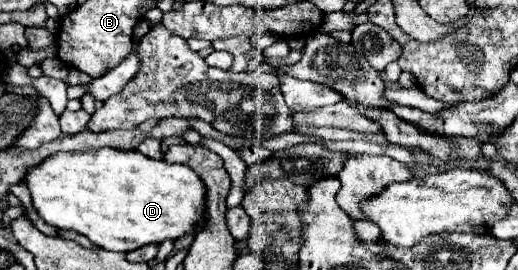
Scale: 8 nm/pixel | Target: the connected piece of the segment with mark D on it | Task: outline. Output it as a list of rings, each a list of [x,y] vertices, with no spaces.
[[[103,146],[87,152],[57,152],[45,158],[43,164],[29,168],[23,184],[31,192],[33,208],[47,224],[59,230],[75,230],[93,244],[113,252],[129,252],[143,244],[161,244],[167,238],[181,238],[185,232],[197,230],[203,220],[205,186],[199,176],[189,166],[151,160],[137,150]]]

